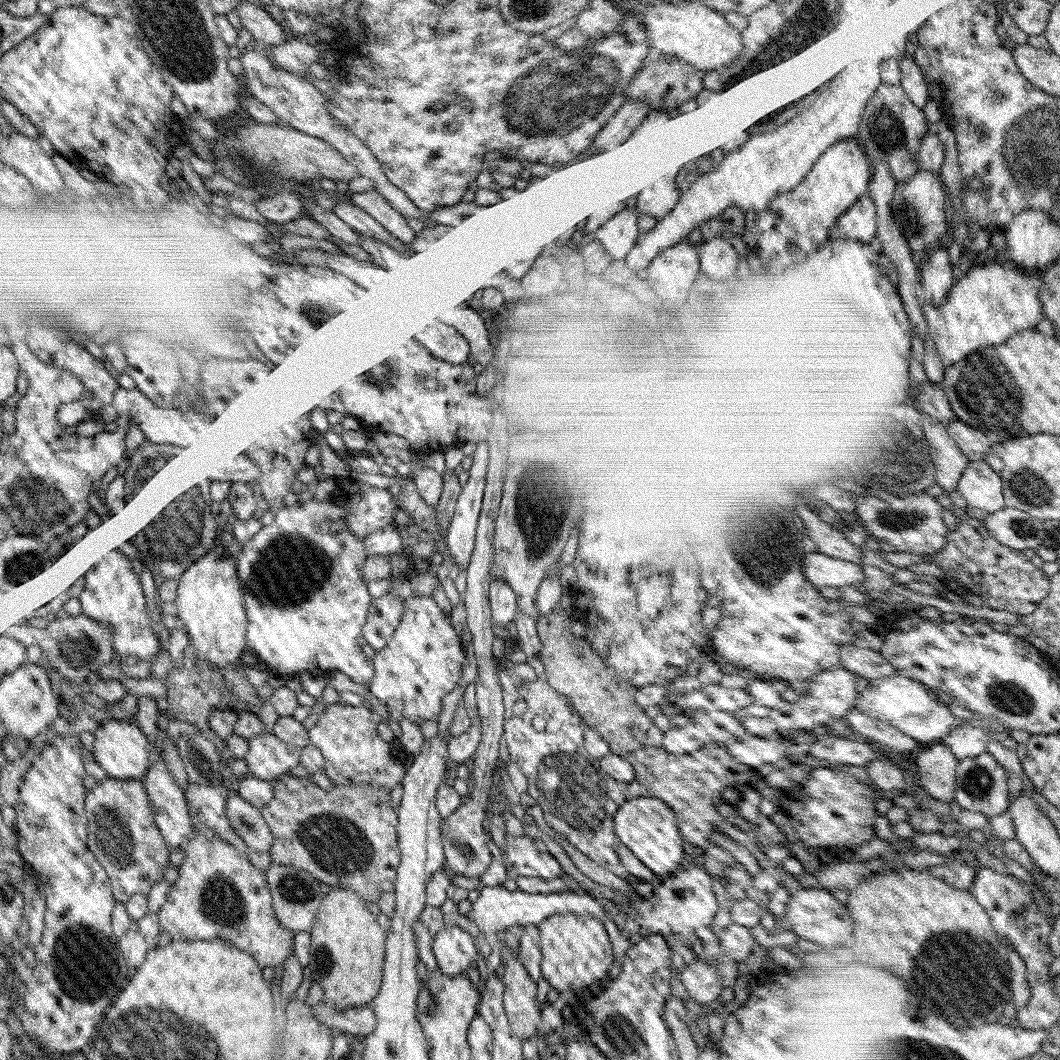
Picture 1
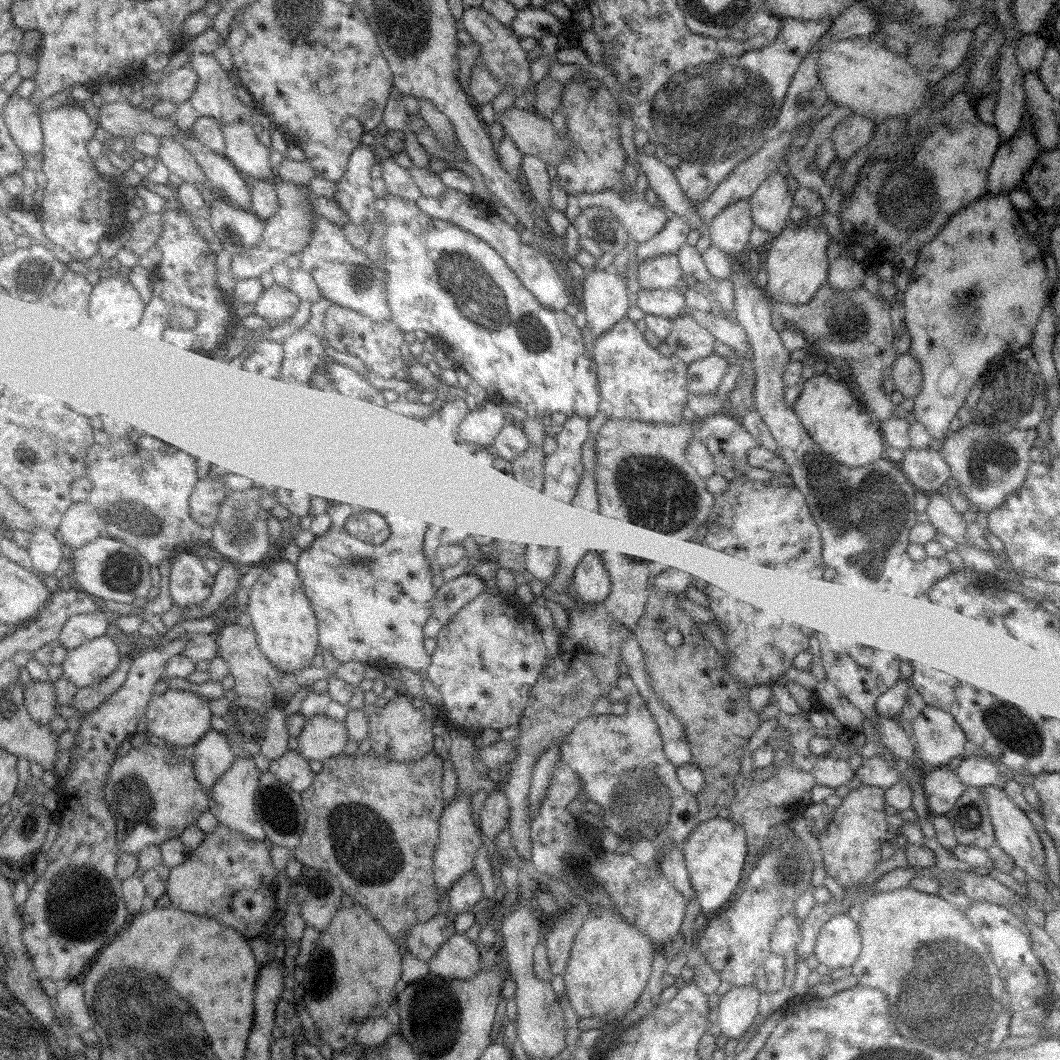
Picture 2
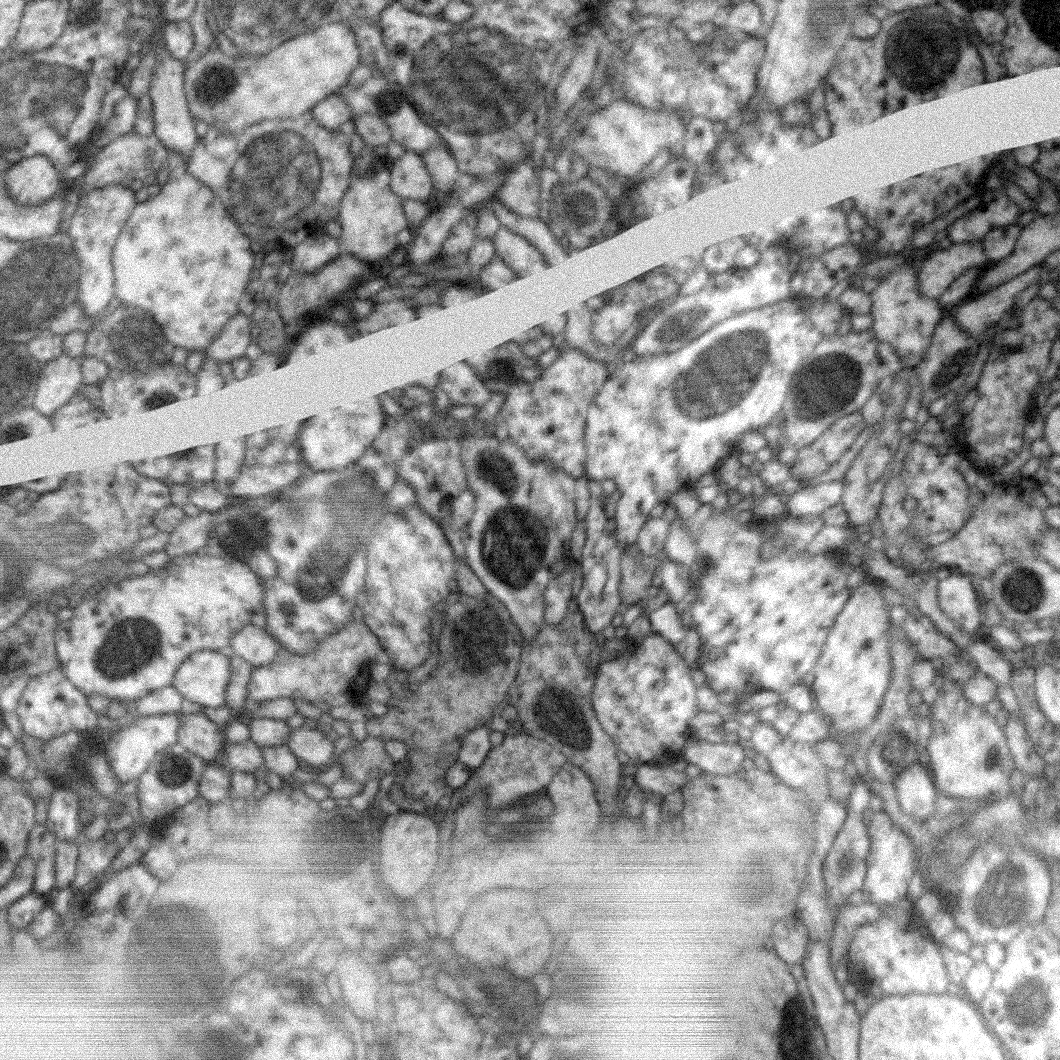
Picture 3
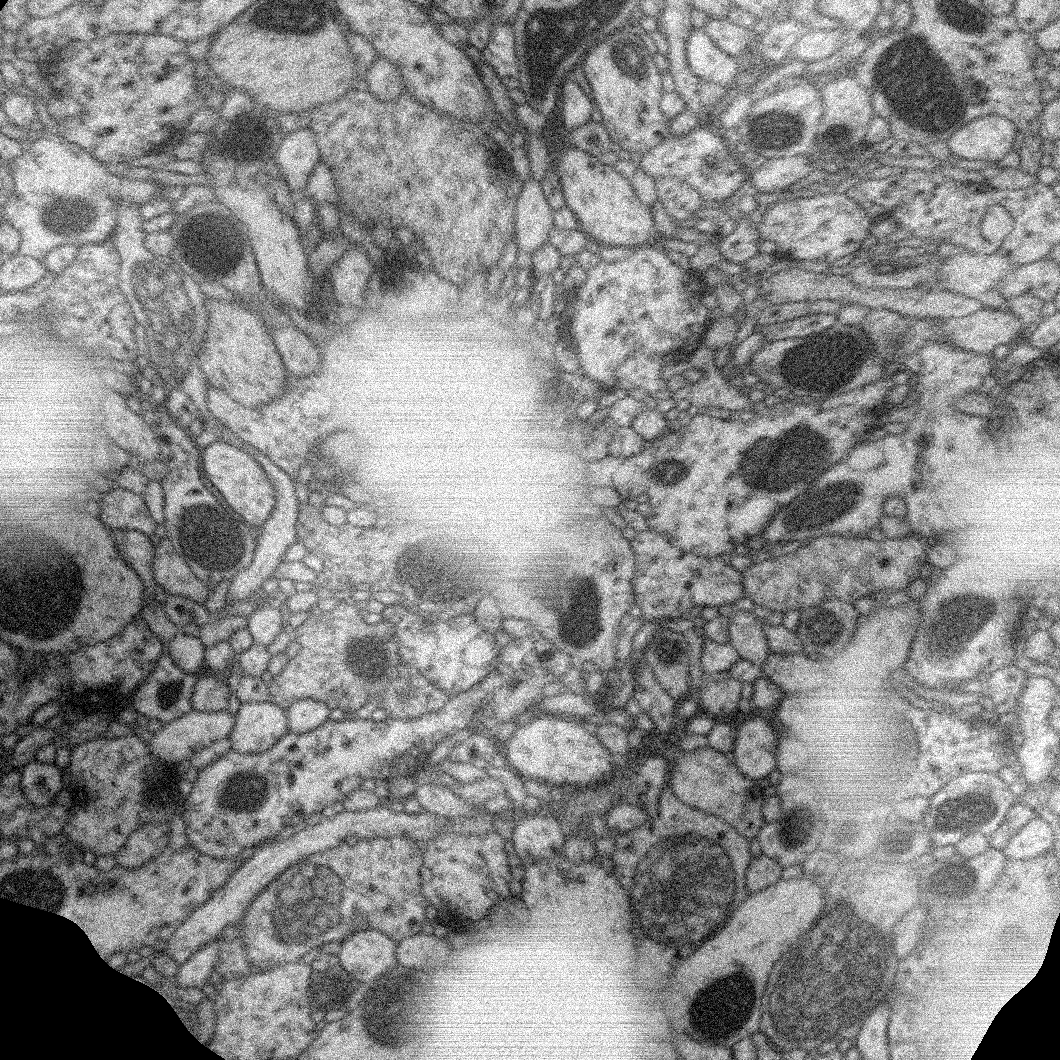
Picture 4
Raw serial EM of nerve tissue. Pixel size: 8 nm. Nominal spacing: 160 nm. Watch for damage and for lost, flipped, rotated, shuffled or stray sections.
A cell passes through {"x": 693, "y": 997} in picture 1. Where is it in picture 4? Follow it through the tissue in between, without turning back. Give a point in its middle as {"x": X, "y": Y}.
{"x": 130, "y": 431}

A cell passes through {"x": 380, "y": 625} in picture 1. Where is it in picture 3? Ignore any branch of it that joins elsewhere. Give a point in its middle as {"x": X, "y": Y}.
{"x": 664, "y": 622}

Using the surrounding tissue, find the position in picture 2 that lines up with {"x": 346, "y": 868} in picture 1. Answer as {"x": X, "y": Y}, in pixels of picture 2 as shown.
{"x": 366, "y": 867}

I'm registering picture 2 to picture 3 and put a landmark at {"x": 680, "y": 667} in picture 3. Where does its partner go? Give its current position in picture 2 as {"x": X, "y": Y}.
{"x": 444, "y": 632}

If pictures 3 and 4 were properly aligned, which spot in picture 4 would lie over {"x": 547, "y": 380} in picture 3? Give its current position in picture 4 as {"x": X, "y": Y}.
{"x": 690, "y": 601}

